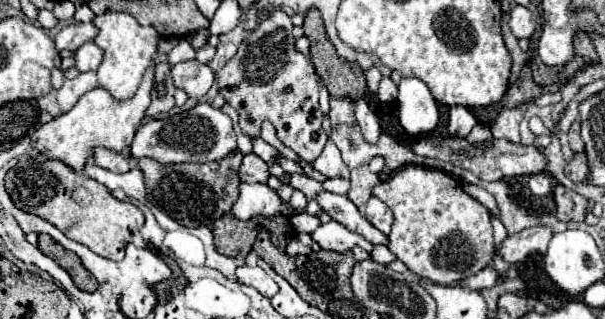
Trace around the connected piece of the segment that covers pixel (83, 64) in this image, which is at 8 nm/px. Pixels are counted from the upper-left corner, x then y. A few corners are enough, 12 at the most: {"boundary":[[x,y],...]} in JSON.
{"boundary":[[86,42],[74,54],[80,72],[96,70],[102,50]]}

